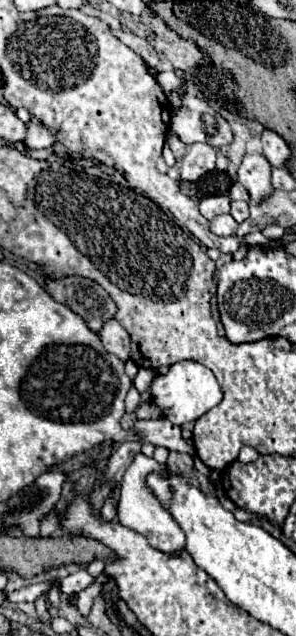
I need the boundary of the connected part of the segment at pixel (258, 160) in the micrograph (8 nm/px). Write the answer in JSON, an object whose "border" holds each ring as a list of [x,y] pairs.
{"border":[[[245,155],[239,167],[239,181],[251,195],[251,201],[263,201],[273,191],[271,165],[263,155]]]}

